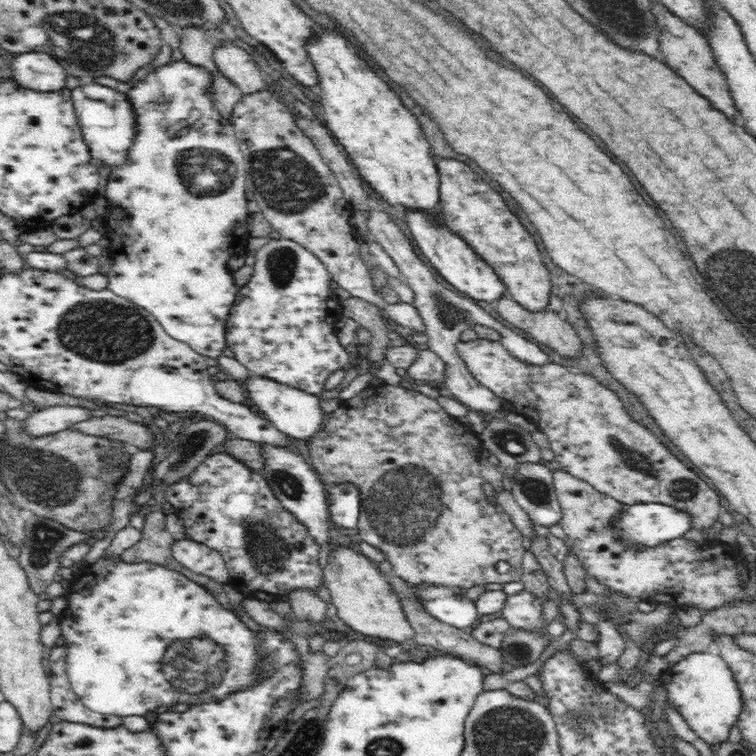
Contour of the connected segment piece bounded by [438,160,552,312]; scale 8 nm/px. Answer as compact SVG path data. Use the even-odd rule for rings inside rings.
M442 160L438 172L442 220L448 230L466 240L466 244L500 276L508 296L522 308L530 312L542 312L548 308L552 296L550 270L544 266L534 240L504 206L502 198L462 162Z

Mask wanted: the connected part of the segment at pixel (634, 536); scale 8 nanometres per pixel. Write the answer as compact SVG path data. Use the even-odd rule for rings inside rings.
M634 504L622 512L616 520L620 540L646 550L680 540L692 528L692 516L668 504Z

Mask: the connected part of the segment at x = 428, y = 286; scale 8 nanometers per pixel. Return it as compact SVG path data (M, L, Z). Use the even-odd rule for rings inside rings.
M370 208L368 210L368 218L364 222L368 226L368 232L372 238L376 238L376 242L384 248L384 252L394 260L396 268L402 272L402 278L406 280L406 284L414 290L414 306L418 308L420 312L420 318L426 326L426 336L428 336L428 344L426 348L430 348L442 362L444 362L444 380L440 384L440 388L444 390L444 394L448 394L450 398L462 402L468 410L472 412L488 412L488 414L496 414L500 412L500 398L486 386L478 384L478 380L470 374L468 366L464 364L464 360L458 356L458 342L460 342L460 334L468 328L472 328L472 324L480 324L480 326L488 326L492 330L498 332L498 342L504 346L504 350L508 354L512 354L516 360L520 362L526 362L526 364L532 364L532 366L544 366L548 364L548 356L542 352L540 346L520 338L518 334L514 334L512 330L504 328L502 324L498 324L490 314L486 314L478 302L462 296L462 294L454 294L450 290L446 290L442 284L436 282L436 276L430 272L430 268L418 258L418 254L412 250L410 242L406 240L406 236L400 232L400 228L390 220L388 214L376 210L376 208Z

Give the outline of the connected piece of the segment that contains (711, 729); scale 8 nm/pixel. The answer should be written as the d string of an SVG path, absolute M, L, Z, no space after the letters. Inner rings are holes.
M706 652L690 654L662 672L656 682L664 688L668 702L682 714L686 724L696 732L700 740L704 740L708 746L728 742L730 730L738 724L744 700L734 672L722 656L712 656Z

